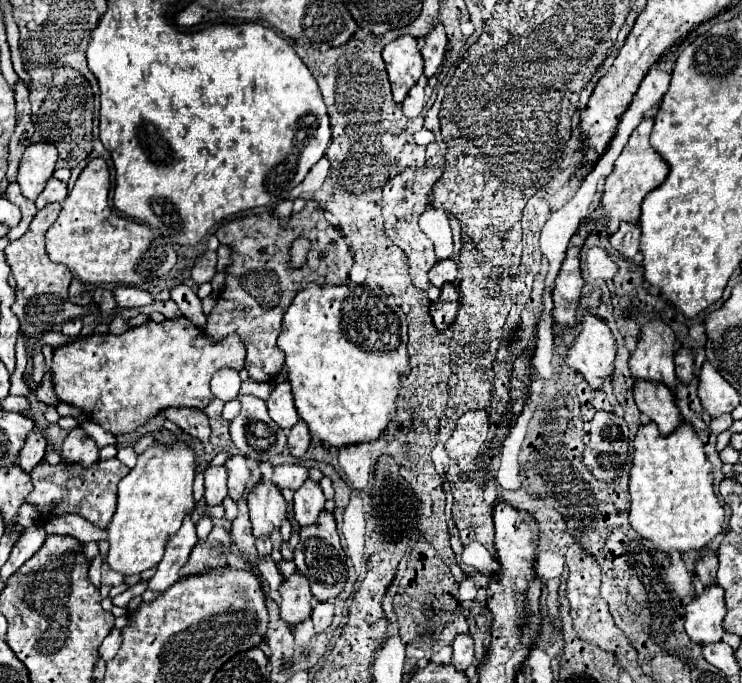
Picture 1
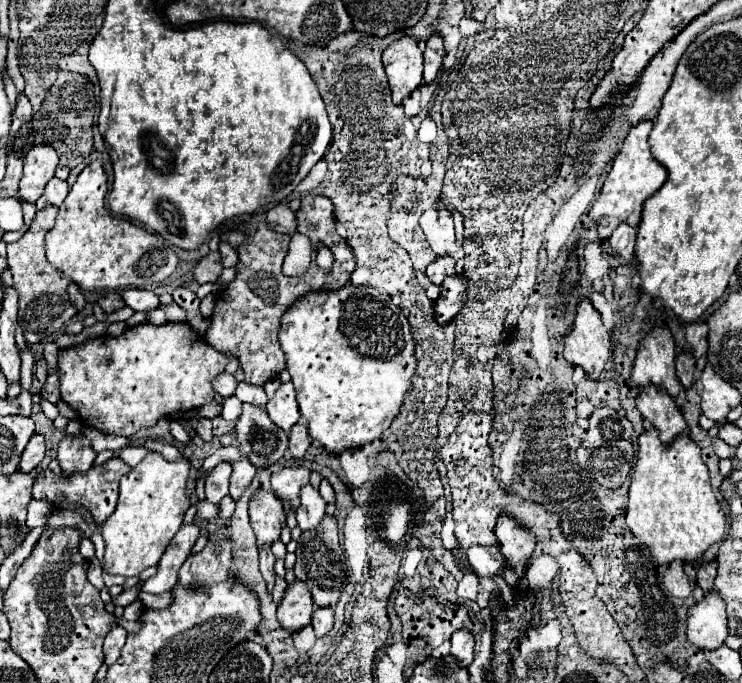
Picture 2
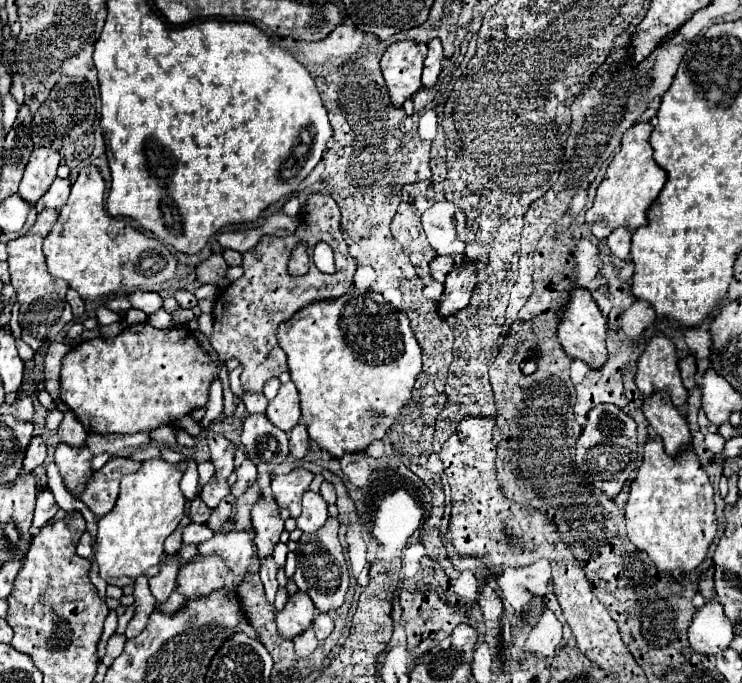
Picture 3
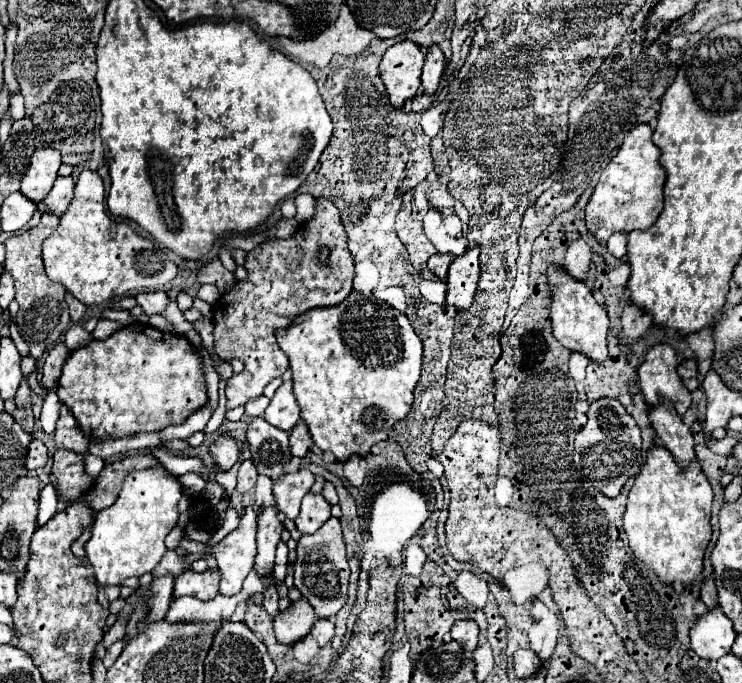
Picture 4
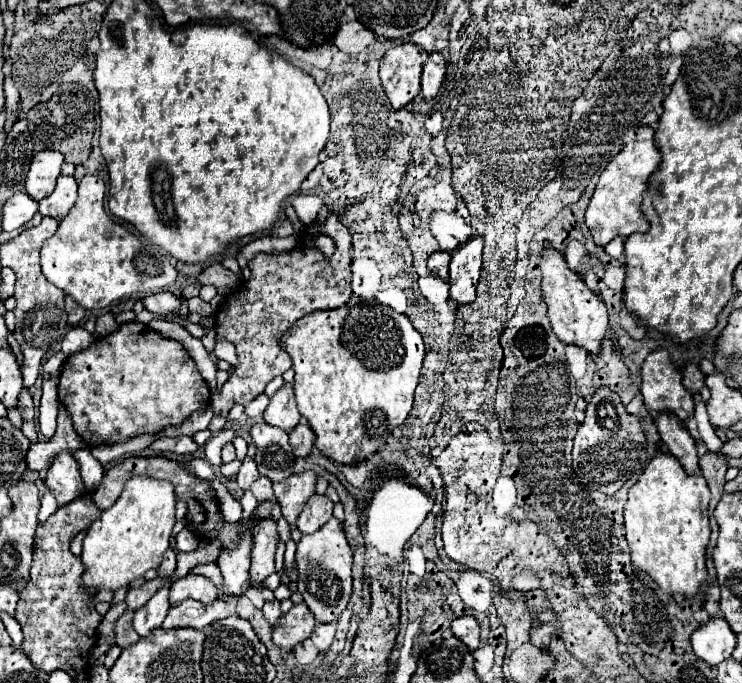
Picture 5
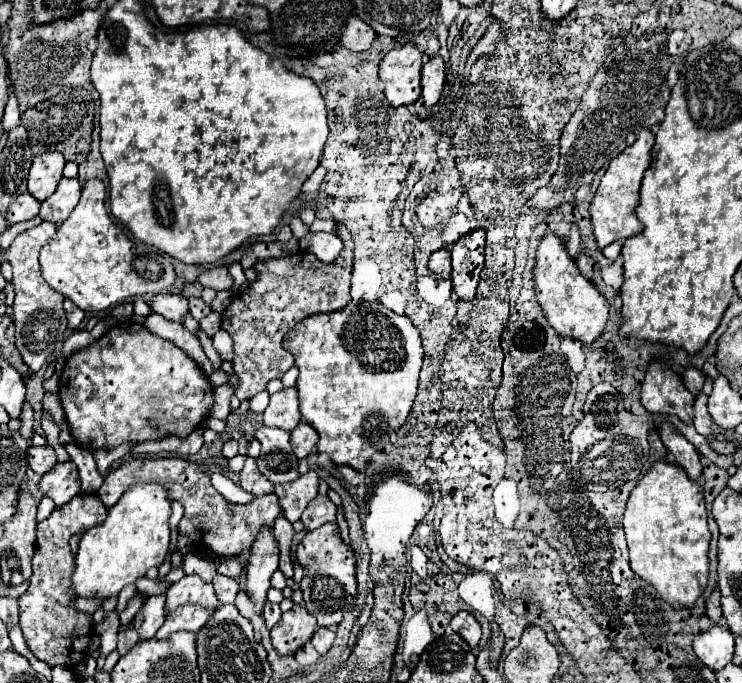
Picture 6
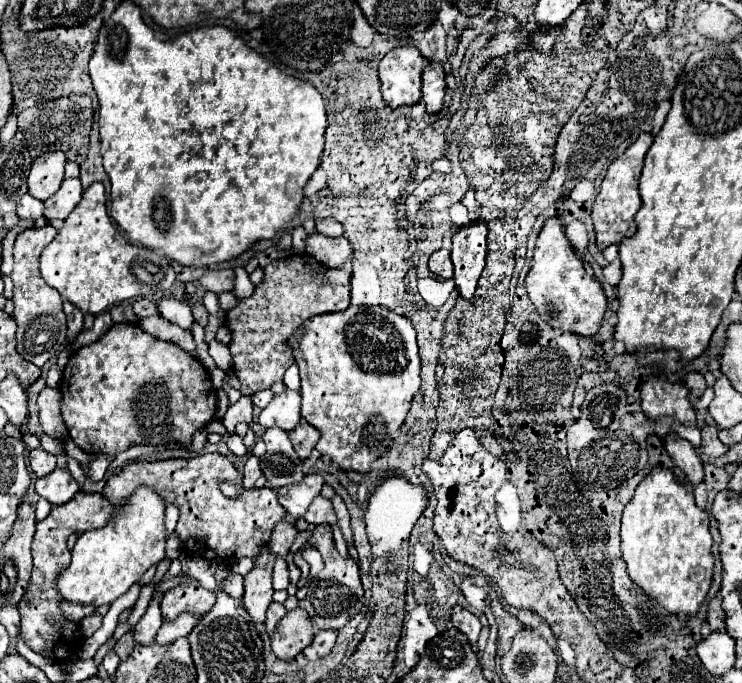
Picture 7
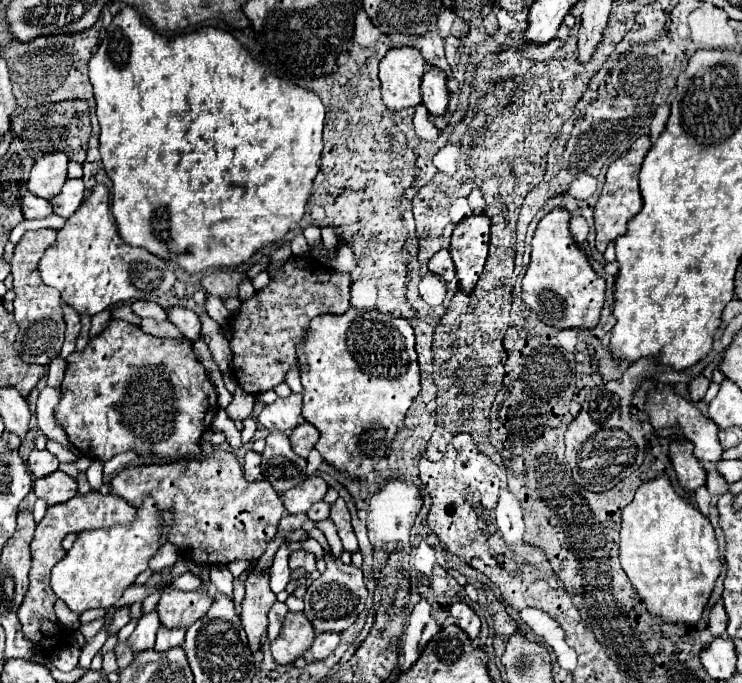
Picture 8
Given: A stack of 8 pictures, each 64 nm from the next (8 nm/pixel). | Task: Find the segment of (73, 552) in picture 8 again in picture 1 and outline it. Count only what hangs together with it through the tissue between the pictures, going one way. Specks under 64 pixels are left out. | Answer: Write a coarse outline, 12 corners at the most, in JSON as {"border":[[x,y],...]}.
{"border":[[154,442],[118,484],[108,564],[160,562],[194,510],[194,450]]}

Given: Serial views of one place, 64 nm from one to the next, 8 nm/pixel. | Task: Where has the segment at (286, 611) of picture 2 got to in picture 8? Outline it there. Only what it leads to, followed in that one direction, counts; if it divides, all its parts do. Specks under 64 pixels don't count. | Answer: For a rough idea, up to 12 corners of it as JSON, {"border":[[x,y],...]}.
{"border":[[288,612],[272,656],[292,664],[314,640],[304,612]]}

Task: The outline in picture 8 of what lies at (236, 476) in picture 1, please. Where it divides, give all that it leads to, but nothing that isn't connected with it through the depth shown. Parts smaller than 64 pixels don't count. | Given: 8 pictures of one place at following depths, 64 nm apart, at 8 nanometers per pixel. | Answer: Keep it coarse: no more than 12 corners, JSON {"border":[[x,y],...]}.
{"border":[[250,450],[244,458],[244,478],[258,480],[262,456]]}

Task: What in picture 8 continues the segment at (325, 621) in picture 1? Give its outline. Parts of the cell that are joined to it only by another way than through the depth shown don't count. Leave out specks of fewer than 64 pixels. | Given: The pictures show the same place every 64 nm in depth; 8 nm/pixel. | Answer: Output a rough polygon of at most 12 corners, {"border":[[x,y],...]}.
{"border":[[336,632],[318,634],[312,642],[316,660],[328,658],[338,646]]}

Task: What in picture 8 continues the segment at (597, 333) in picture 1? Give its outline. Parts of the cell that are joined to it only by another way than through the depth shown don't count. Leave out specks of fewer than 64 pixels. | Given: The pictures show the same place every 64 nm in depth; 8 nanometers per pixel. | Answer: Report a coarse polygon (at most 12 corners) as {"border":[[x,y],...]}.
{"border":[[568,210],[538,222],[522,300],[558,330],[596,328],[604,278]]}

